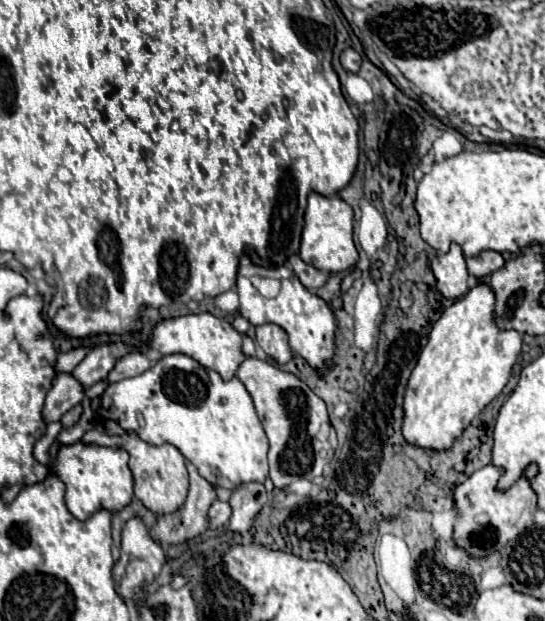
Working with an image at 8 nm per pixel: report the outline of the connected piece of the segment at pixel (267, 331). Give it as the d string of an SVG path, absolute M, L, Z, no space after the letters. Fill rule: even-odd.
M277 324L255 326L255 340L259 342L261 350L277 364L287 364L293 358L293 352L287 344L287 334Z

